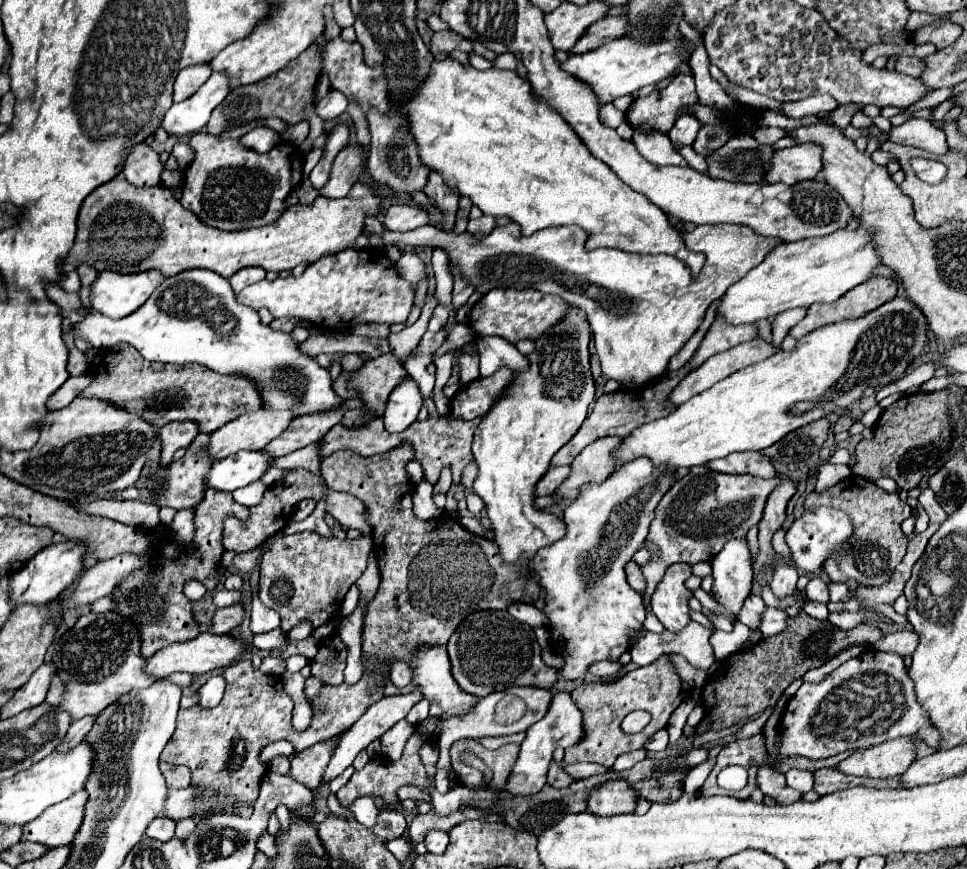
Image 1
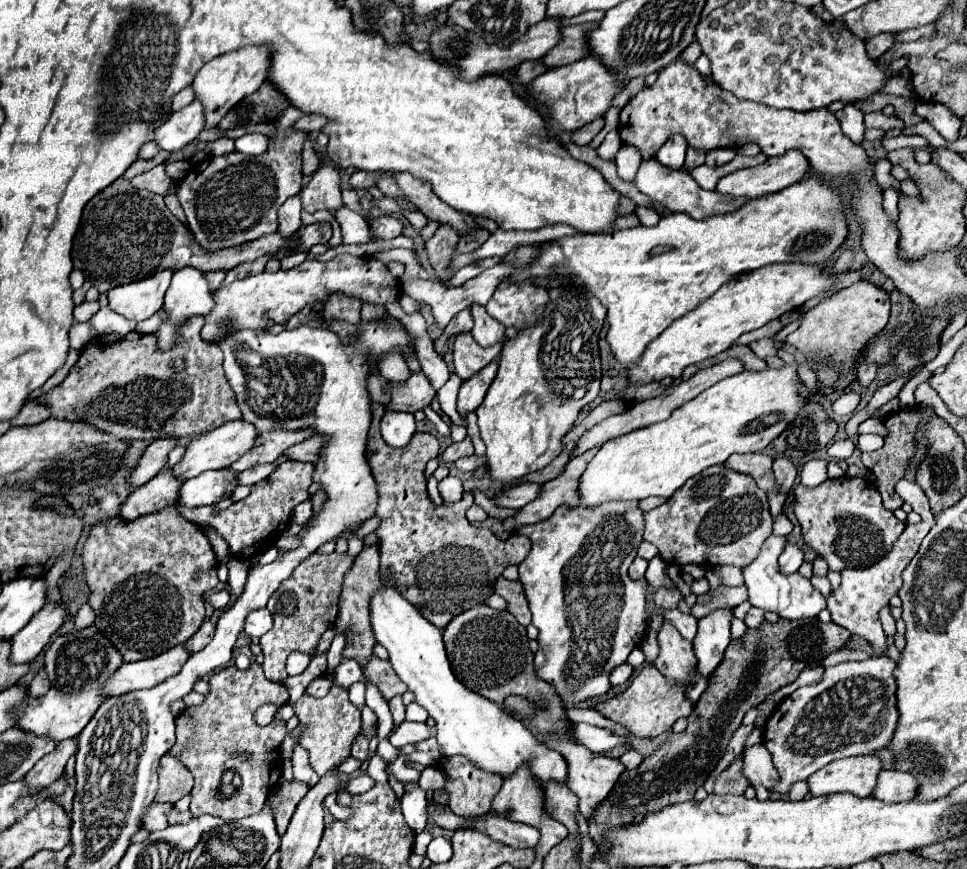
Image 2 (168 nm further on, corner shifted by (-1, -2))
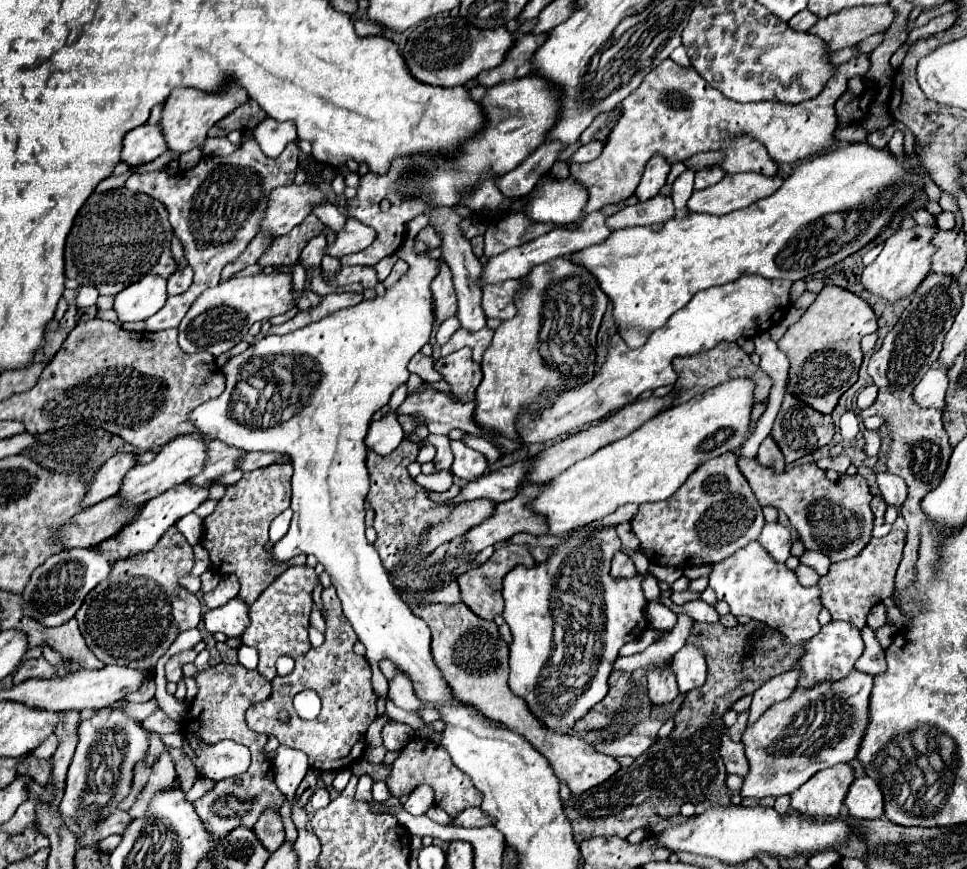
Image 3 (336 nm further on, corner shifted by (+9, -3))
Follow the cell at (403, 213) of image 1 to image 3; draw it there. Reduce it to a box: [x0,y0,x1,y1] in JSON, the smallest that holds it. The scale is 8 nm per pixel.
[324,218,376,258]

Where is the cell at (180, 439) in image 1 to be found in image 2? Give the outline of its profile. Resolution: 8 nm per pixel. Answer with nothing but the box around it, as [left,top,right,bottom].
[130,439,178,487]

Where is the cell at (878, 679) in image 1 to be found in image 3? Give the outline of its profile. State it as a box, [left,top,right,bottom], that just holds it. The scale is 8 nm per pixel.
[740,670,874,798]

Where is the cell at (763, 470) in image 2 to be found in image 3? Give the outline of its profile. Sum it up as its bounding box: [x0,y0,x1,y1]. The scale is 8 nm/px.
[738,458,872,562]

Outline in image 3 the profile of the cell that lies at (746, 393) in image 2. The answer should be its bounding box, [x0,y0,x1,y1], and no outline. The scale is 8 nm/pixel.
[532,378,754,538]

